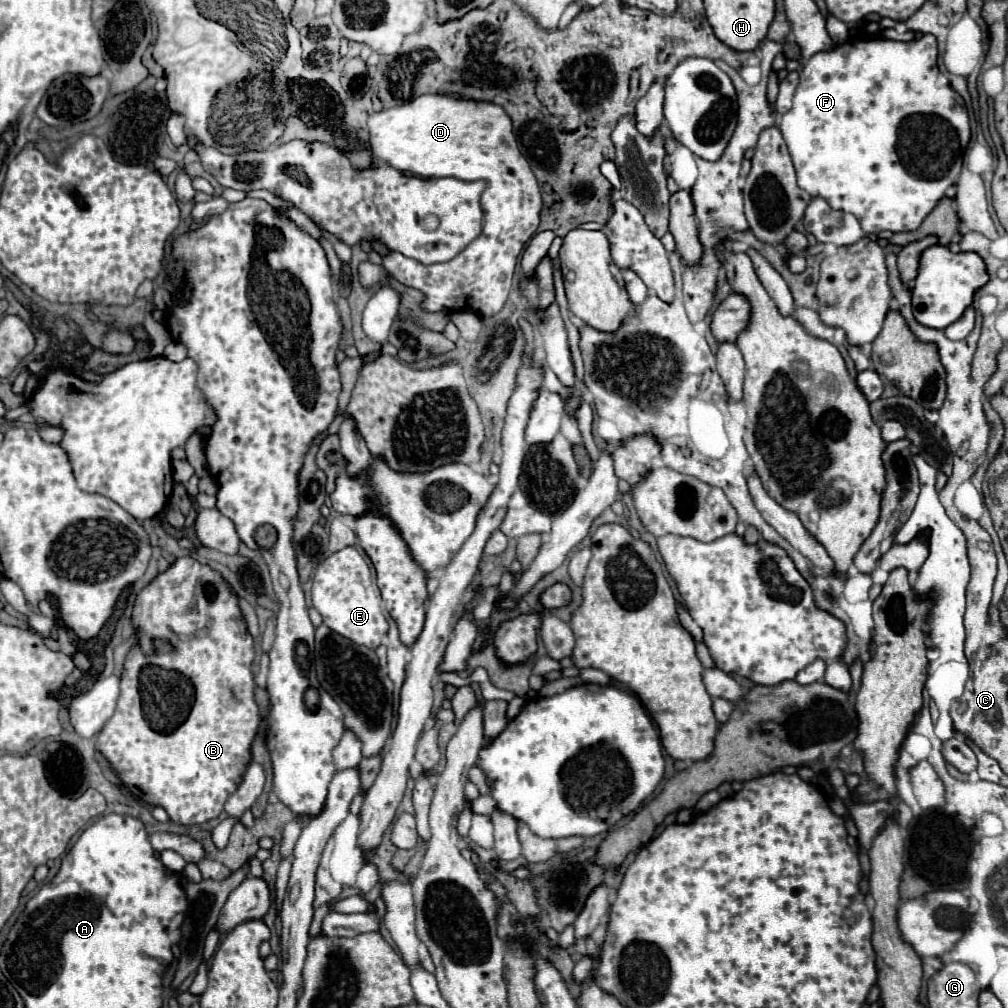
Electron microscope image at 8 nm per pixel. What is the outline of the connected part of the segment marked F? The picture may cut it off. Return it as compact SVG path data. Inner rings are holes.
M923 35L921 39L907 41L907 43L889 41L889 39L851 39L833 47L831 51L821 51L813 55L799 73L799 85L793 95L793 107L783 115L779 125L795 165L797 185L805 189L811 197L823 197L833 209L853 213L859 219L861 229L865 233L915 231L929 215L929 211L945 197L945 191L957 181L961 171L963 153L967 149L971 131L969 131L969 117L967 117L967 109L963 107L963 99L959 101L957 99L959 95L949 85L943 85L941 81L941 73L937 69L937 41L933 35Z

